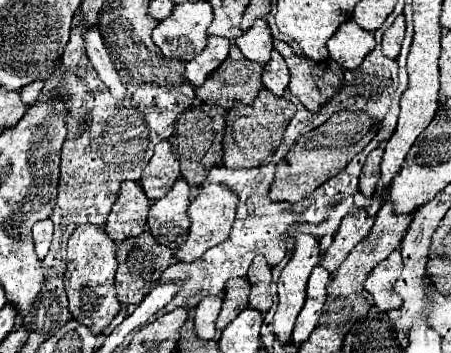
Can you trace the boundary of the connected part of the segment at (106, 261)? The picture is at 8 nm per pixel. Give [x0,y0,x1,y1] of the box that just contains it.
[65,225,121,335]

